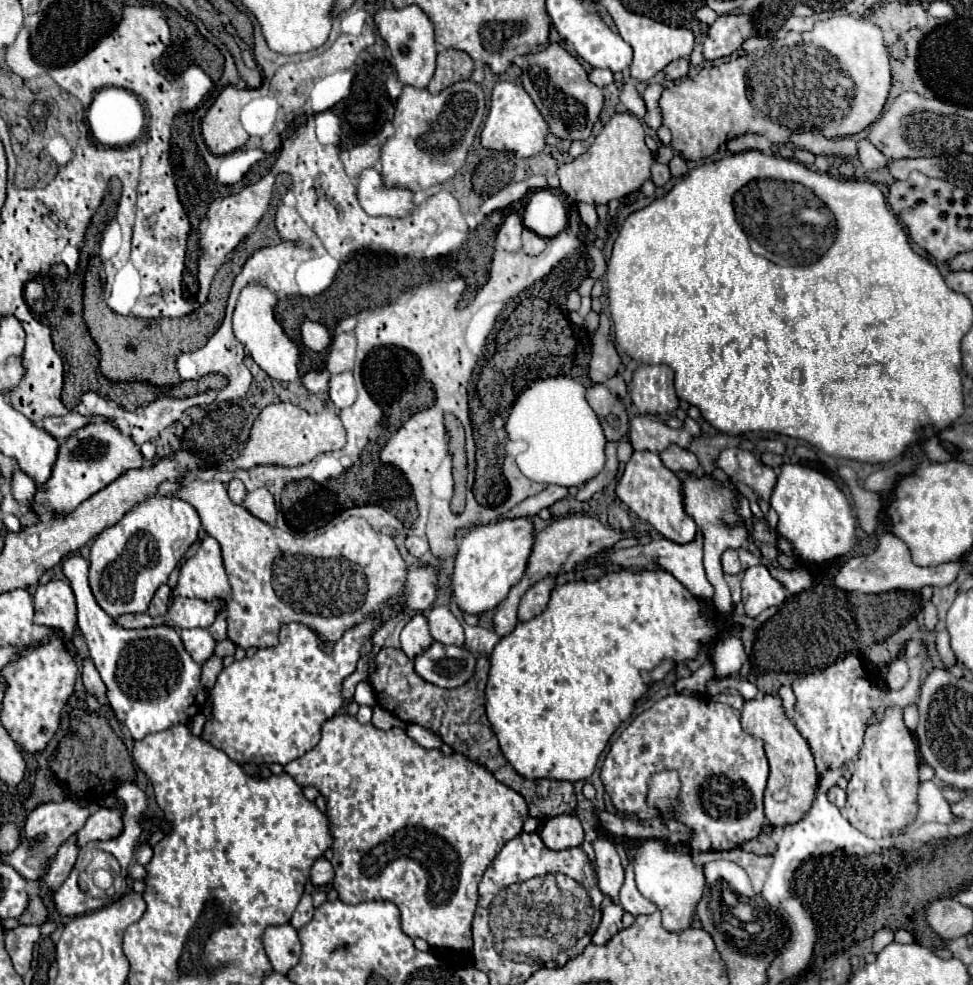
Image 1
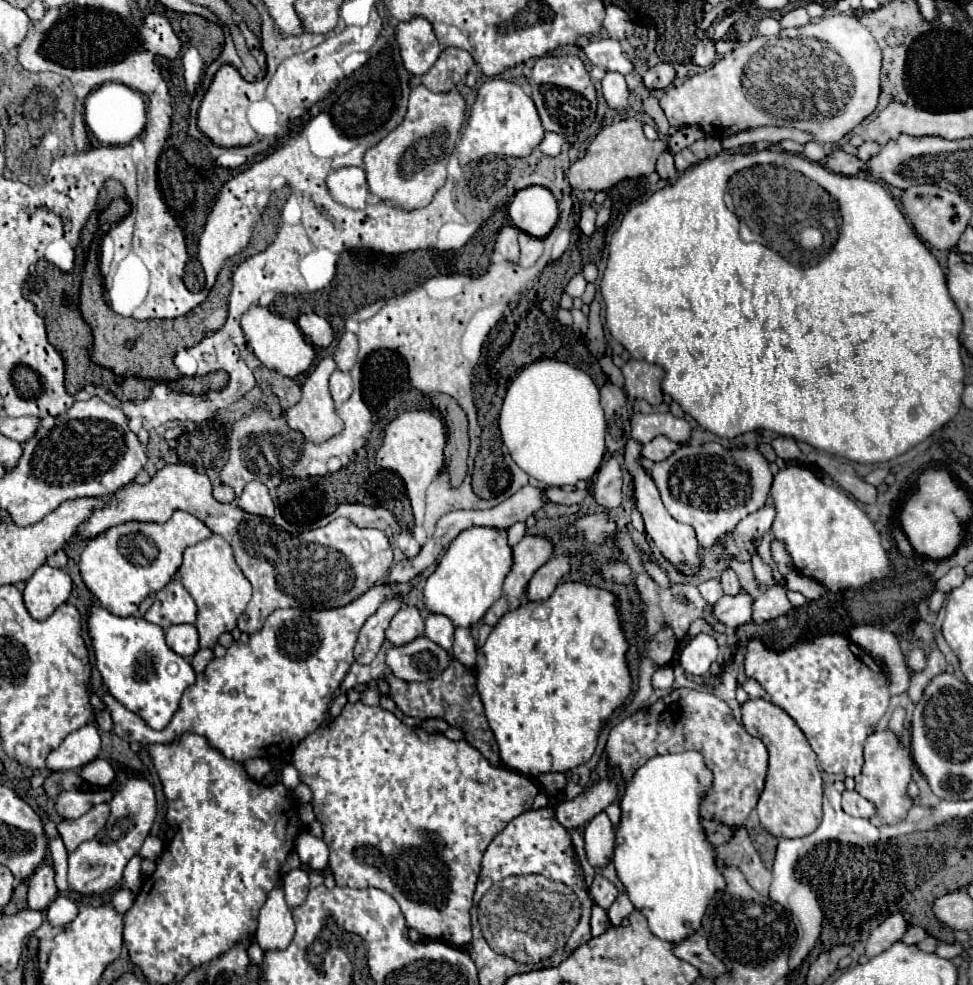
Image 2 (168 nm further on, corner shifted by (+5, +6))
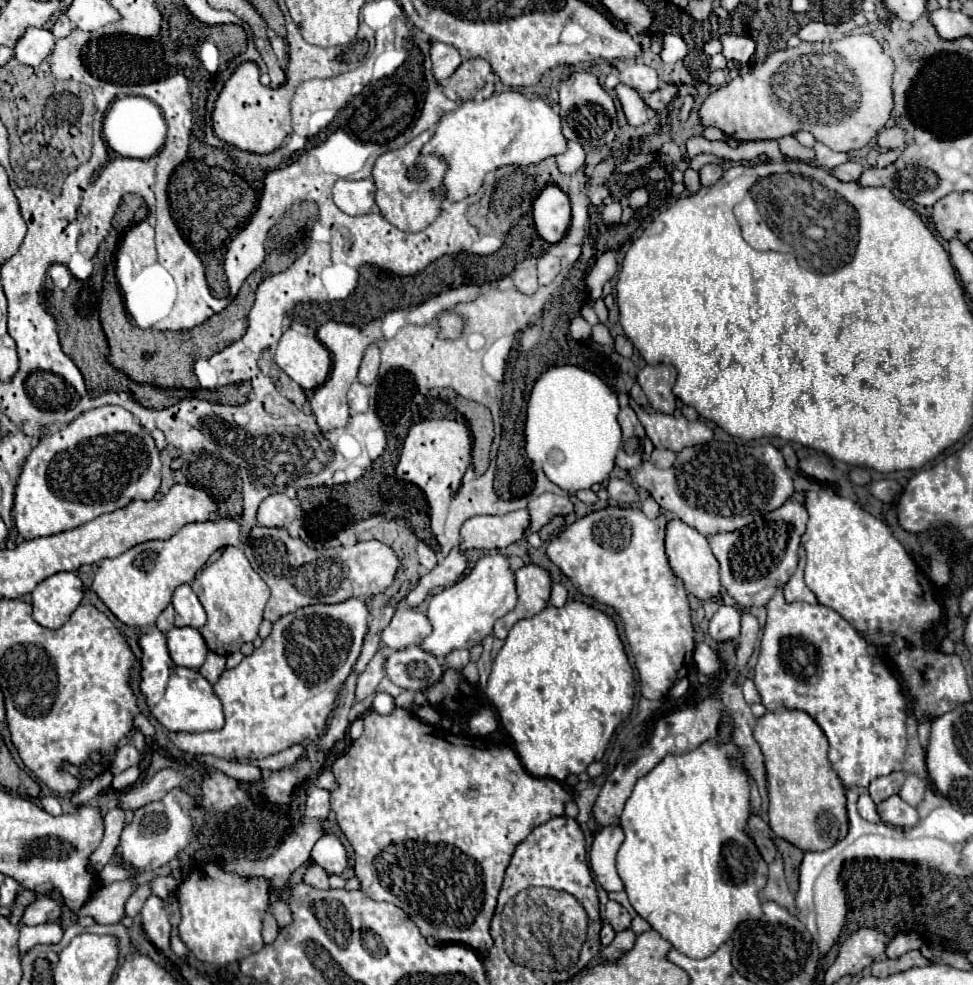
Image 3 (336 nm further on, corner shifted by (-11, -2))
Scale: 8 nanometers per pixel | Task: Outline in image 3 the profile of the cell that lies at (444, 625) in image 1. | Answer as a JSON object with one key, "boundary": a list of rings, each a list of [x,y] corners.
{"boundary":[[[456,649],[448,657],[444,657],[442,663],[446,669],[456,669],[458,673],[462,673],[462,669],[468,665],[468,661],[470,661],[470,653],[466,649]]]}

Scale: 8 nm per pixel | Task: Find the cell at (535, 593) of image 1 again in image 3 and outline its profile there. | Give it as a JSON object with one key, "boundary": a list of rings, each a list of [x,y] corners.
{"boundary":[[[560,583],[552,585],[552,595],[550,595],[550,605],[554,605],[554,607],[562,607],[562,605],[566,603],[566,599],[568,599],[568,591],[564,589],[564,585],[560,585]]]}

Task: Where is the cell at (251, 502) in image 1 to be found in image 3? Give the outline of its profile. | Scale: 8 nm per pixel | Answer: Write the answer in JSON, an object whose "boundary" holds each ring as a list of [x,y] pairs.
{"boundary":[[[276,493],[262,501],[258,509],[258,523],[262,527],[282,527],[284,529],[296,517],[296,511],[298,509],[290,497],[286,497],[284,493]]]}

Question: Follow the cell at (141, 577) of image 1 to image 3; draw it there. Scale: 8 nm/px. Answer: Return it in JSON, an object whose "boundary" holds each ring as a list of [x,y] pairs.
{"boundary":[[[236,519],[190,523],[166,541],[146,541],[120,557],[104,559],[94,575],[92,589],[122,623],[130,627],[148,627],[170,605],[174,589],[182,583],[190,583],[196,571],[208,563],[210,555],[226,545],[242,545]]]}

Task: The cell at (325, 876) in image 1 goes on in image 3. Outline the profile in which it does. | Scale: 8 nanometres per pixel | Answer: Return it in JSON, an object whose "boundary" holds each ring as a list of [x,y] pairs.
{"boundary":[[[324,835],[312,849],[312,859],[328,873],[342,875],[348,867],[348,855],[342,841],[336,835]]]}

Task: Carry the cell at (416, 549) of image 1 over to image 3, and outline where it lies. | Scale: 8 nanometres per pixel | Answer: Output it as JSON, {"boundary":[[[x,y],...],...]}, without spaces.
{"boundary":[[[426,543],[418,545],[418,559],[424,565],[424,569],[428,569],[428,571],[436,567],[436,553]]]}

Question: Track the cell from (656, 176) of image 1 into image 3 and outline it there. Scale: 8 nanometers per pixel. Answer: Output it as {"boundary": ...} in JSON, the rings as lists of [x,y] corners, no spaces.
{"boundary":[[[688,169],[688,171],[684,173],[684,185],[686,185],[686,189],[688,189],[690,193],[696,193],[696,191],[700,189],[700,177],[698,177],[698,171]]]}

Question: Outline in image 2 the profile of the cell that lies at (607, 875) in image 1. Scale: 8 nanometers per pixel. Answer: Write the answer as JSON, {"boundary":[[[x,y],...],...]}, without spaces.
{"boundary":[[[598,873],[598,875],[594,877],[592,885],[590,885],[590,897],[594,899],[594,903],[600,905],[600,907],[604,907],[604,909],[608,909],[608,907],[614,903],[616,895],[618,895],[616,885],[610,883],[604,875]]]}

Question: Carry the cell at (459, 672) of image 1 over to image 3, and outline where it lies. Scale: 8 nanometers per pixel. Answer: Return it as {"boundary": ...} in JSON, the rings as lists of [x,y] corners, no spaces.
{"boundary":[[[410,645],[388,653],[384,671],[394,685],[410,691],[424,691],[440,681],[444,667],[436,657],[422,651],[418,645]]]}

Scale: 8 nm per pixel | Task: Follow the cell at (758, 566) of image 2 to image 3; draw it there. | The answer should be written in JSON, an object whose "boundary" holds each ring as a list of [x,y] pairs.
{"boundary":[[[782,589],[768,603],[768,619],[764,625],[762,647],[754,669],[754,683],[760,693],[760,703],[768,711],[778,707],[806,711],[826,733],[830,741],[830,763],[842,779],[844,787],[868,787],[872,779],[902,769],[906,751],[906,717],[908,699],[900,681],[880,659],[870,645],[846,619],[834,609],[820,603],[786,603]]]}

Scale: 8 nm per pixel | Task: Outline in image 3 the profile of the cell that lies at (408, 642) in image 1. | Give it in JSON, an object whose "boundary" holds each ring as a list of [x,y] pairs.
{"boundary":[[[398,605],[390,623],[382,629],[382,643],[388,649],[404,649],[408,645],[418,645],[430,631],[432,627],[424,613]]]}

